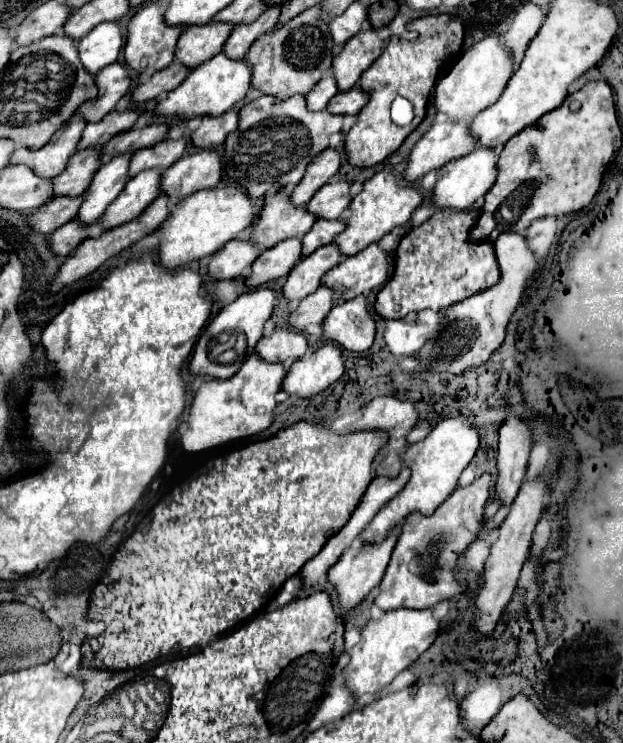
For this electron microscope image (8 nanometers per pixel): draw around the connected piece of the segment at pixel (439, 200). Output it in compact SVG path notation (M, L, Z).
M476 149L470 155L450 161L444 167L438 169L438 179L432 191L434 207L438 209L470 209L476 205L492 187L492 181L496 179L496 151L494 149Z

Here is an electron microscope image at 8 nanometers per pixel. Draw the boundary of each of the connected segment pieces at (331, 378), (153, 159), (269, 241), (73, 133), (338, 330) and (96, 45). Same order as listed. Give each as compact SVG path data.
M332 343L322 345L314 353L292 363L288 375L284 377L282 391L302 399L310 399L320 391L328 389L344 373L340 359L340 349Z
M166 139L154 147L136 151L136 155L132 155L132 177L146 169L158 169L158 171L168 169L184 155L184 149L186 139Z
M280 191L274 197L266 197L250 239L252 243L262 245L262 249L270 249L284 239L304 237L314 221L316 217L312 213L308 213L304 207L294 207L290 197Z
M74 117L68 119L68 123L64 123L64 127L60 127L60 131L56 131L56 135L52 135L52 139L36 151L28 151L26 147L18 147L12 153L10 163L24 163L28 167L32 167L32 171L36 171L36 175L44 175L44 179L52 179L56 175L60 175L70 159L70 155L76 153L76 145L82 137L86 123L84 119Z
M366 297L336 303L322 323L322 341L340 343L348 351L366 351L374 341L374 321Z
M100 23L78 41L80 61L92 75L102 71L106 65L114 63L118 59L120 49L122 49L122 31L118 23Z

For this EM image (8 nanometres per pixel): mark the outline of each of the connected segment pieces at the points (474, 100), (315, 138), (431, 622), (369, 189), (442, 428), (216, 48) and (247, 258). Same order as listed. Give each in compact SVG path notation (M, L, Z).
M496 35L484 37L480 43L470 47L460 61L452 67L452 71L440 79L440 83L434 89L434 107L436 113L446 115L450 121L470 121L480 111L496 103L496 99L502 95L508 79L512 73L512 57L504 51Z
M262 95L260 99L242 105L240 123L224 141L222 171L226 183L232 187L244 187L252 199L266 195L274 185L290 193L302 179L308 163L328 149L330 135L342 129L342 121L342 115L308 111L304 95L292 95L280 103L276 103L274 97Z
M396 609L382 613L380 619L368 621L362 627L360 643L348 649L350 663L342 671L344 683L354 699L360 699L366 693L376 693L376 687L388 685L398 673L416 663L416 659L432 645L438 635L438 621L432 617L432 609Z
M388 169L386 171L380 171L374 177L370 177L364 183L362 191L352 199L352 203L348 207L350 209L350 215L348 215L348 219L344 219L346 229L332 243L340 249L342 255L352 257L358 251L366 249L368 245L380 241L392 229L396 229L400 225L406 225L410 221L410 217L412 217L412 211L420 203L422 203L420 193L414 187L404 185L404 179L402 177L392 175Z
M456 417L456 419L440 421L424 441L410 445L402 457L404 465L410 467L412 471L410 481L394 499L390 499L376 513L372 523L360 533L360 541L376 543L376 539L384 539L384 535L392 531L392 527L398 527L412 511L420 511L422 515L432 515L432 511L436 511L436 507L456 489L458 477L466 469L466 465L472 461L478 449L478 443L480 443L480 437L476 429L472 429L464 417Z
M206 23L186 27L180 33L174 59L178 63L184 63L184 67L188 69L196 69L200 63L222 51L230 33L232 25L228 23Z
M232 241L226 243L224 251L216 251L208 265L208 275L212 279L236 279L242 275L246 267L258 257L260 247L250 241Z

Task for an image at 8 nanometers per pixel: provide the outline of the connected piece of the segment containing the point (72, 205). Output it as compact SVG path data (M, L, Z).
M56 197L50 203L46 203L44 207L32 211L26 215L26 223L42 235L50 235L52 231L56 231L58 227L62 227L64 223L72 221L78 207L82 203L82 197Z

